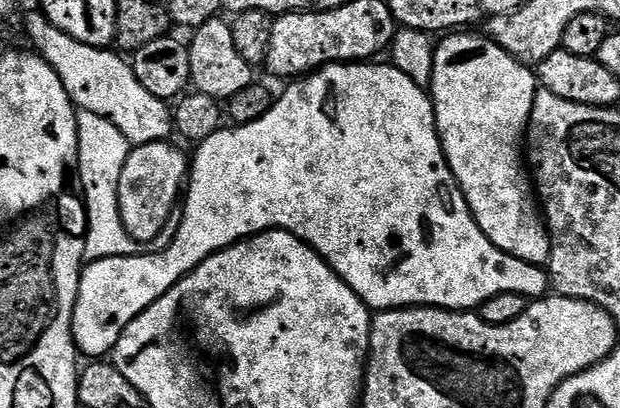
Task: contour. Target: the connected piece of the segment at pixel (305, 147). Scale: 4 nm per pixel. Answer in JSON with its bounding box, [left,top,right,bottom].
[73,62,550,358]

